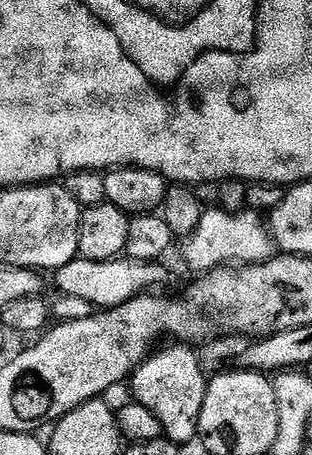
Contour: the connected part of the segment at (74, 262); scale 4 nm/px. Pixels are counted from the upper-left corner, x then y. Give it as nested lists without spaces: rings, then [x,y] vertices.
[[[120,257],[105,261],[89,261],[88,259],[74,258],[58,271],[54,272],[55,283],[71,299],[80,299],[83,303],[92,303],[95,309],[110,309],[128,303],[138,295],[150,292],[158,283],[167,279],[167,271],[162,262],[146,259]]]

